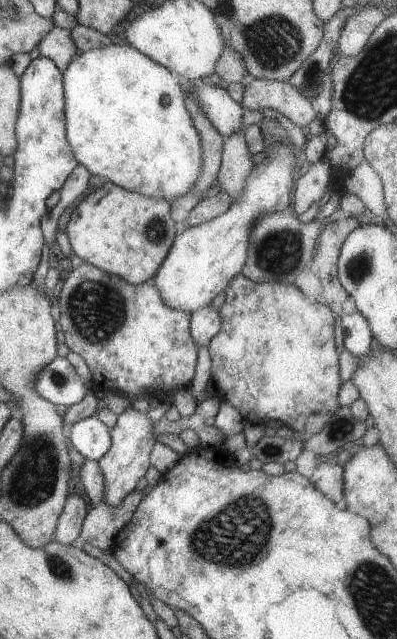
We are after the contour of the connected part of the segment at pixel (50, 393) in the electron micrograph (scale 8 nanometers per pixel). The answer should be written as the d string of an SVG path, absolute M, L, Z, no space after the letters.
M56 357L47 363L36 374L33 386L42 399L64 407L78 403L88 391L74 367L63 357Z

